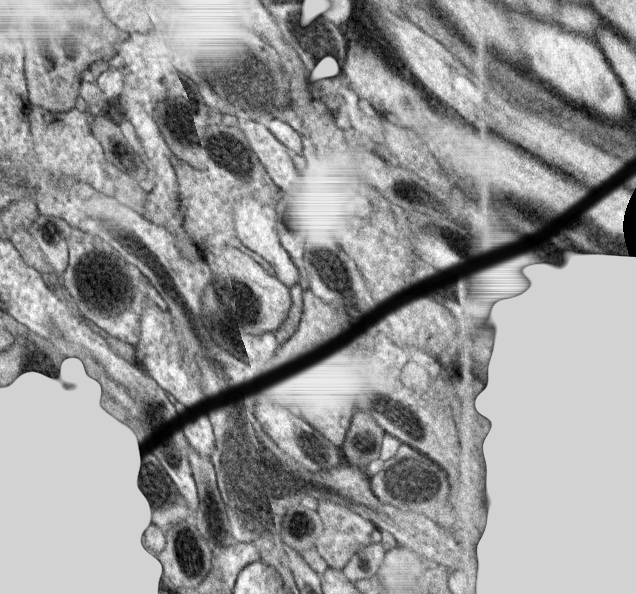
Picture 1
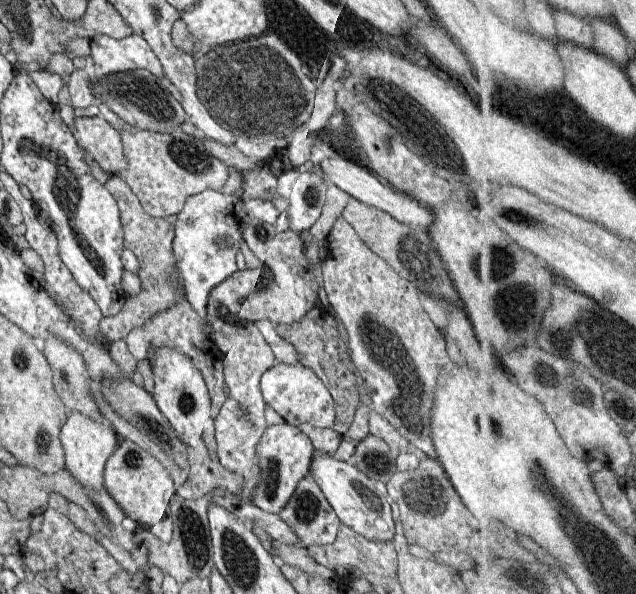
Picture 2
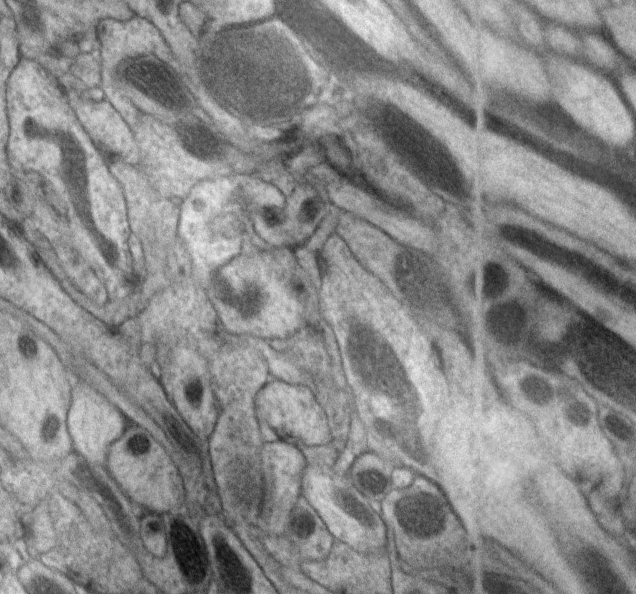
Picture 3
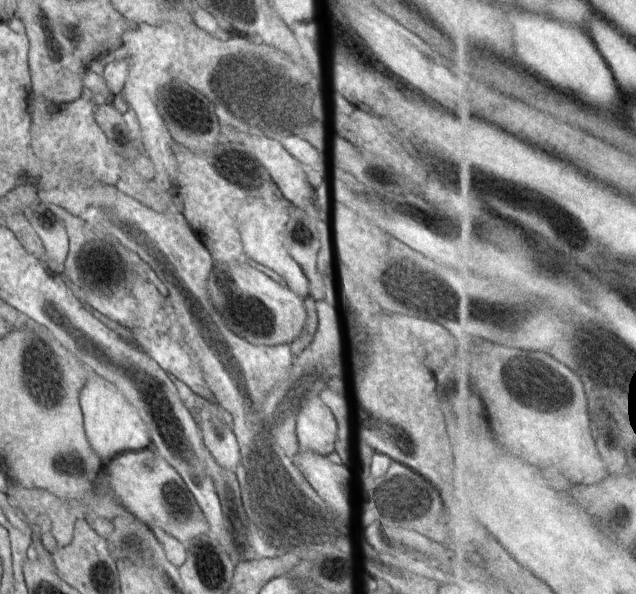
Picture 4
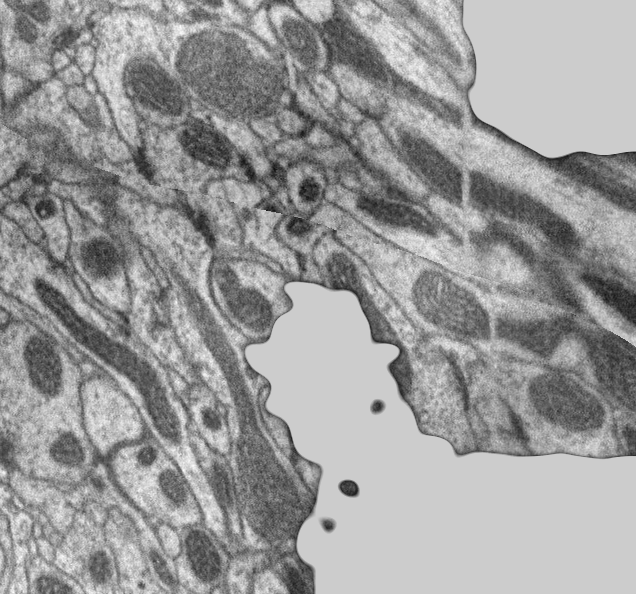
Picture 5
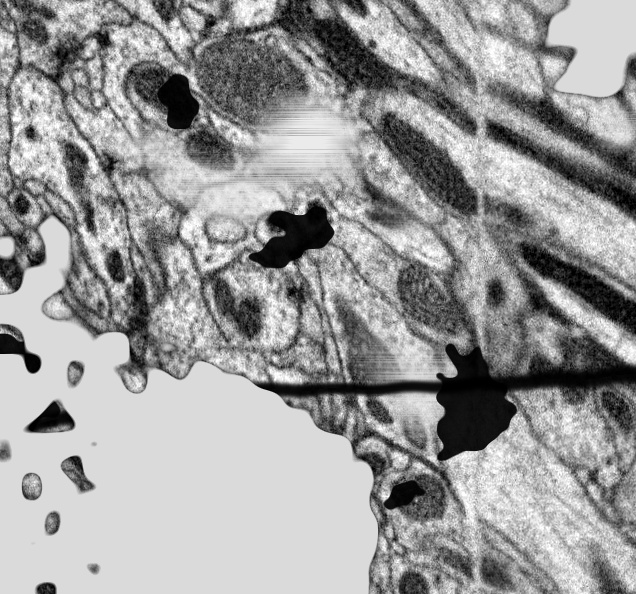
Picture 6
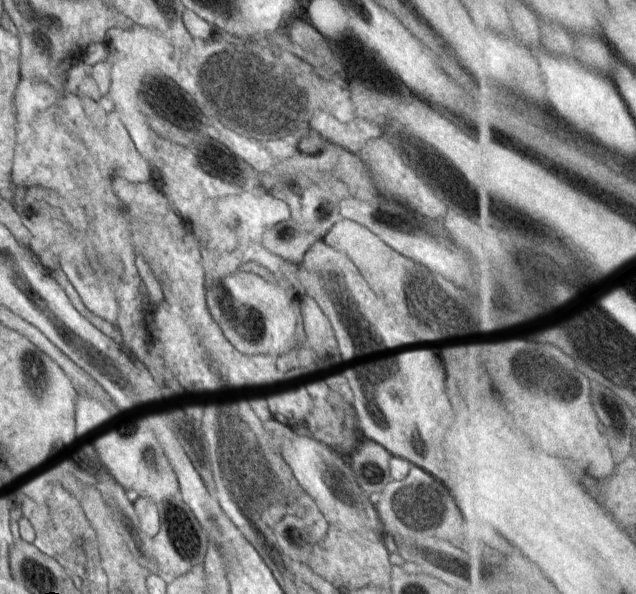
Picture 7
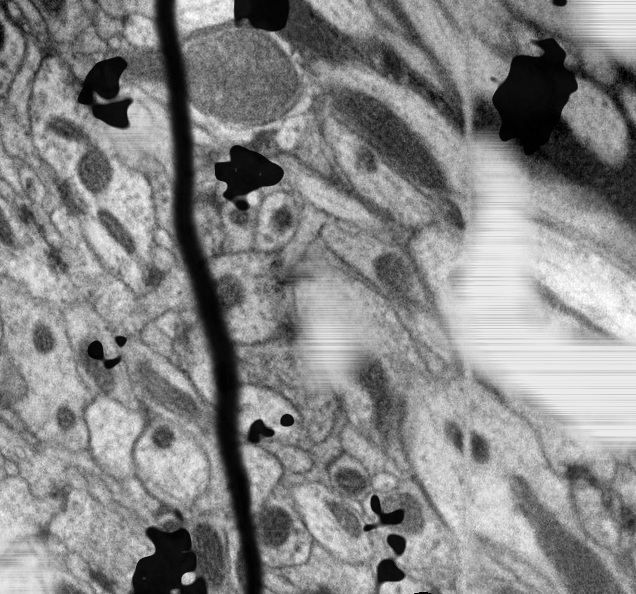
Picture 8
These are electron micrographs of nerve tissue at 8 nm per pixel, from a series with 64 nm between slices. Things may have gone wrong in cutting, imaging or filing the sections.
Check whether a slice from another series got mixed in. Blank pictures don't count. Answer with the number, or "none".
none

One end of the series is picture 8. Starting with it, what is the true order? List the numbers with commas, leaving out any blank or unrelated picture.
8, 2, 3, 6, 7, 5, 4, 1

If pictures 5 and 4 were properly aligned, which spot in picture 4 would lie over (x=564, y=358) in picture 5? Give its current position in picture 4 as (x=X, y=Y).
(x=537, y=339)

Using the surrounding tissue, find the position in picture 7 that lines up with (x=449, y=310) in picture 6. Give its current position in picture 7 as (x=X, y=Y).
(x=453, y=311)

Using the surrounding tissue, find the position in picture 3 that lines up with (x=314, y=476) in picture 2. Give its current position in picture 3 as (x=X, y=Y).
(x=308, y=493)

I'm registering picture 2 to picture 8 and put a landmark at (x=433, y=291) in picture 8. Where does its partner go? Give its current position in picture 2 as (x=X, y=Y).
(x=450, y=273)

